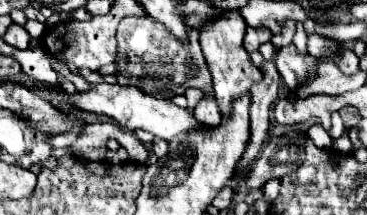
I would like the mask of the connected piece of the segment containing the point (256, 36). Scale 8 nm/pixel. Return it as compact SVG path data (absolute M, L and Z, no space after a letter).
M247 26L247 30L245 30L245 50L253 52L261 44L271 42L271 38L273 38L273 34L269 34L269 30L257 30L257 28Z

